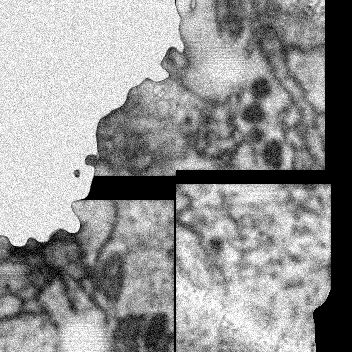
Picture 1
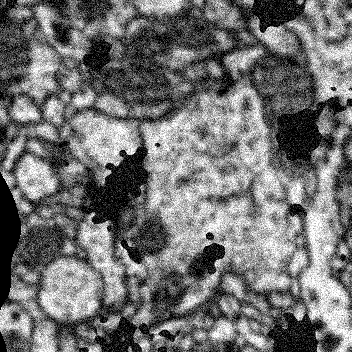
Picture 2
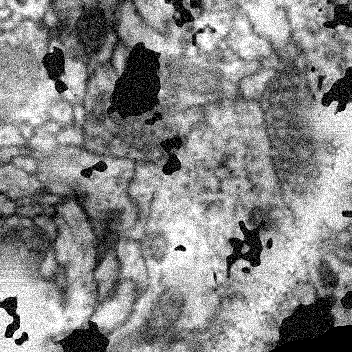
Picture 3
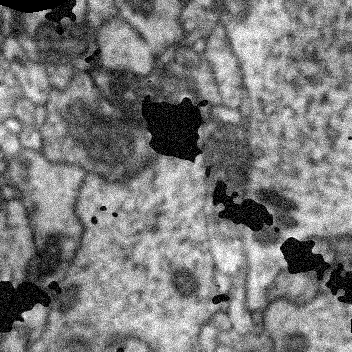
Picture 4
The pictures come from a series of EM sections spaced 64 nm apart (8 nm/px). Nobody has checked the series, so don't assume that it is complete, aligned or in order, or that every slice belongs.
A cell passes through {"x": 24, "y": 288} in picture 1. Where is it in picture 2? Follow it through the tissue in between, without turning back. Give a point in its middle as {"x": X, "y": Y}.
{"x": 68, "y": 224}

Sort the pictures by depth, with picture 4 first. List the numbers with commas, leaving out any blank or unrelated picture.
4, 3, 2, 1

